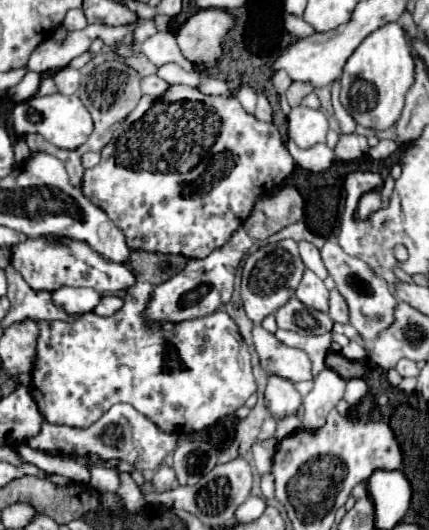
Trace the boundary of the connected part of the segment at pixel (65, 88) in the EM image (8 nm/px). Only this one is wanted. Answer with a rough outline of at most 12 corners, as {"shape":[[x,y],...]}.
{"shape":[[61,68],[53,80],[61,94],[75,94],[79,70]]}

